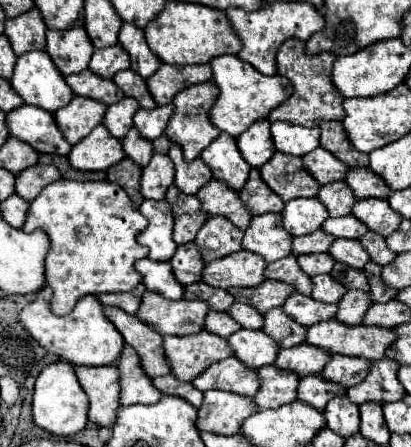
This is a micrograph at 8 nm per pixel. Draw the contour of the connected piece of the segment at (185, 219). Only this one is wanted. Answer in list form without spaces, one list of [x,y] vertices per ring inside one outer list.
[[[176,186],[168,188],[166,200],[172,204],[174,210],[174,242],[192,242],[202,224],[208,220],[208,214],[206,210],[202,210],[200,200],[190,194],[182,194]]]

